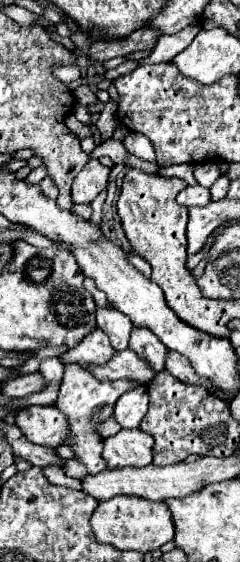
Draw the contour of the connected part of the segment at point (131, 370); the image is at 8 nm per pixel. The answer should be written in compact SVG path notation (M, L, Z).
M130 348L116 352L106 364L102 366L94 366L94 364L80 364L84 370L88 370L92 376L96 376L98 380L120 380L120 378L128 378L128 380L144 380L144 384L148 384L148 380L152 380L154 372L152 368L148 368L148 364L144 364L136 352L132 352Z

